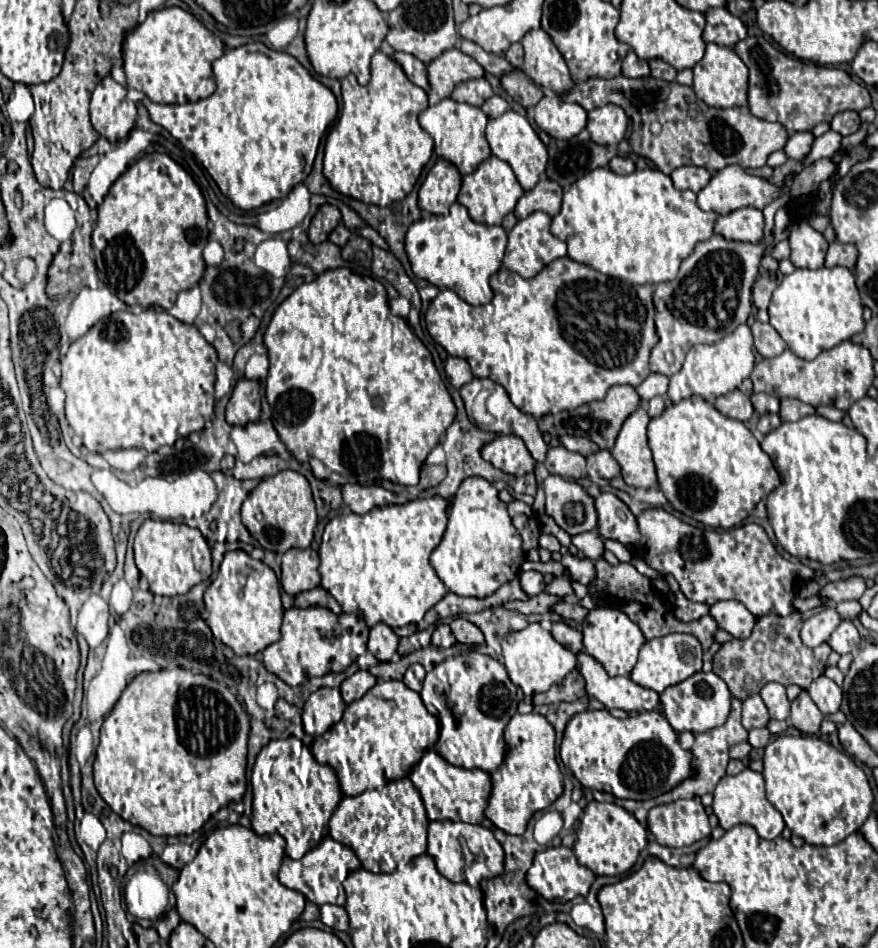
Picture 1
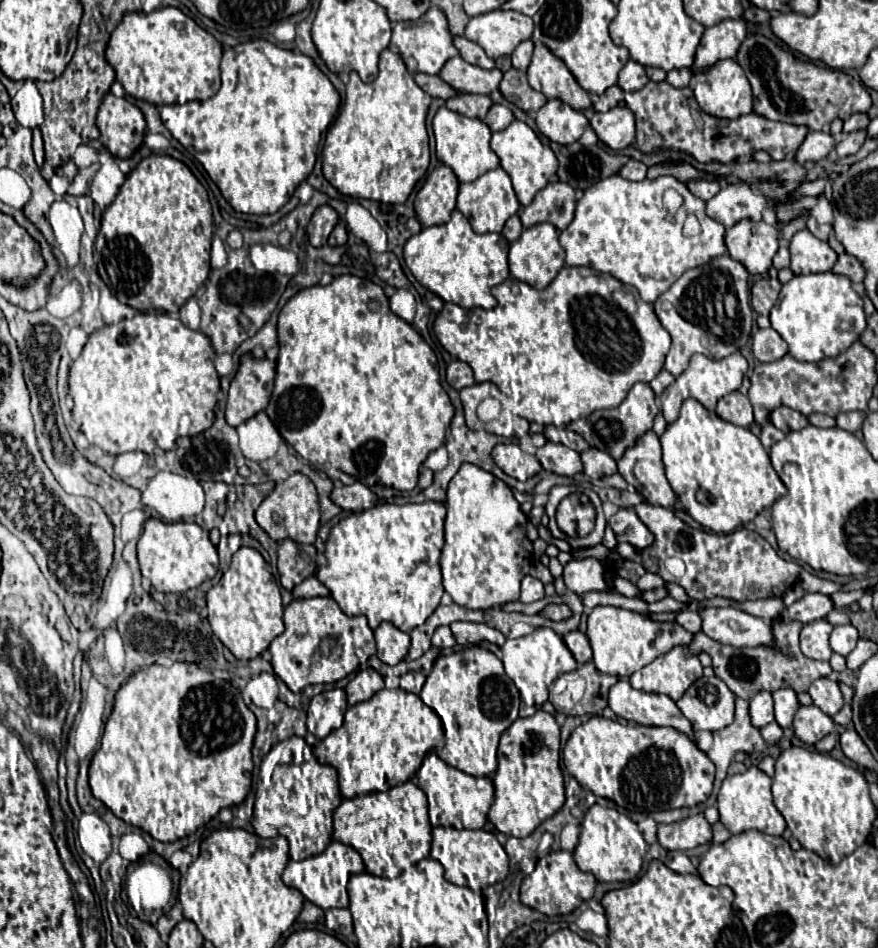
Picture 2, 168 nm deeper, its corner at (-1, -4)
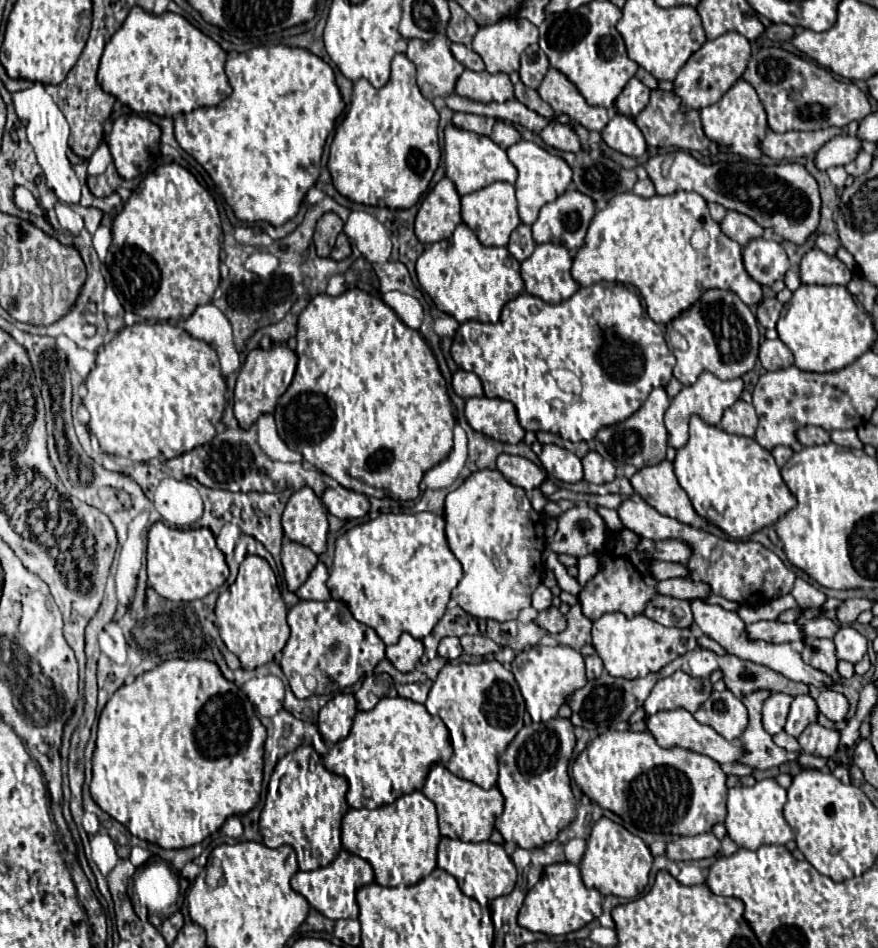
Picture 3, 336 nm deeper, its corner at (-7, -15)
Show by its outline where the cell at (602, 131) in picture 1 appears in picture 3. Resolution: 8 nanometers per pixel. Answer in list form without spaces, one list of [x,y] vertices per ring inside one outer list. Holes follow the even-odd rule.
[[[621,113],[607,123],[607,127],[601,131],[601,137],[611,149],[627,157],[641,157],[647,151],[647,143],[635,121]]]

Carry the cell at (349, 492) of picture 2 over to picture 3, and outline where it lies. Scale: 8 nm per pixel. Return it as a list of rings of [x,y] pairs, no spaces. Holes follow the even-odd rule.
[[[345,487],[327,489],[323,495],[323,503],[327,511],[339,519],[359,519],[369,513],[369,497],[349,491]]]

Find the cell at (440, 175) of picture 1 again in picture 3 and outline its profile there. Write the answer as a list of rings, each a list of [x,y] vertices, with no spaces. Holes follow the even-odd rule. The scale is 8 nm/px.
[[[443,177],[431,193],[423,199],[417,219],[415,219],[415,235],[421,243],[429,245],[441,239],[449,239],[455,227],[461,223],[461,197],[451,179]]]

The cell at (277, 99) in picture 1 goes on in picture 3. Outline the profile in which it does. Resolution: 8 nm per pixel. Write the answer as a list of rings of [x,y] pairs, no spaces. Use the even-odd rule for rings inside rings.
[[[271,45],[271,47],[255,47],[247,53],[239,53],[235,59],[229,59],[225,65],[225,73],[229,77],[229,85],[233,89],[233,93],[221,101],[221,105],[215,107],[203,107],[203,109],[195,109],[193,113],[181,113],[175,117],[175,139],[181,145],[181,149],[185,149],[213,179],[213,183],[219,187],[219,191],[223,193],[227,205],[233,209],[233,213],[237,215],[237,219],[241,221],[267,221],[273,227],[283,225],[285,221],[293,219],[299,211],[299,205],[303,201],[303,197],[307,195],[307,191],[315,185],[315,181],[319,179],[319,163],[321,163],[321,153],[323,153],[323,145],[325,139],[329,137],[329,133],[335,127],[335,119],[343,113],[343,99],[339,95],[339,89],[335,85],[335,75],[333,69],[319,59],[317,55],[305,51],[305,49],[293,49],[293,47],[285,47],[285,45]]]

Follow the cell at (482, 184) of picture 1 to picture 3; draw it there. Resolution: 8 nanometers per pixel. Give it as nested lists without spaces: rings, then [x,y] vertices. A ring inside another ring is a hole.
[[[491,183],[475,193],[461,197],[461,217],[463,221],[473,229],[477,239],[483,245],[507,245],[511,231],[521,223],[517,213],[517,199],[515,199],[515,187],[511,183]]]

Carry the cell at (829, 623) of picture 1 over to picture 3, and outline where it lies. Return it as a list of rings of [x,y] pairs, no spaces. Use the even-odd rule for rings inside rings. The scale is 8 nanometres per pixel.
[[[807,639],[801,657],[807,665],[827,675],[835,675],[837,671],[837,651],[831,639]]]

